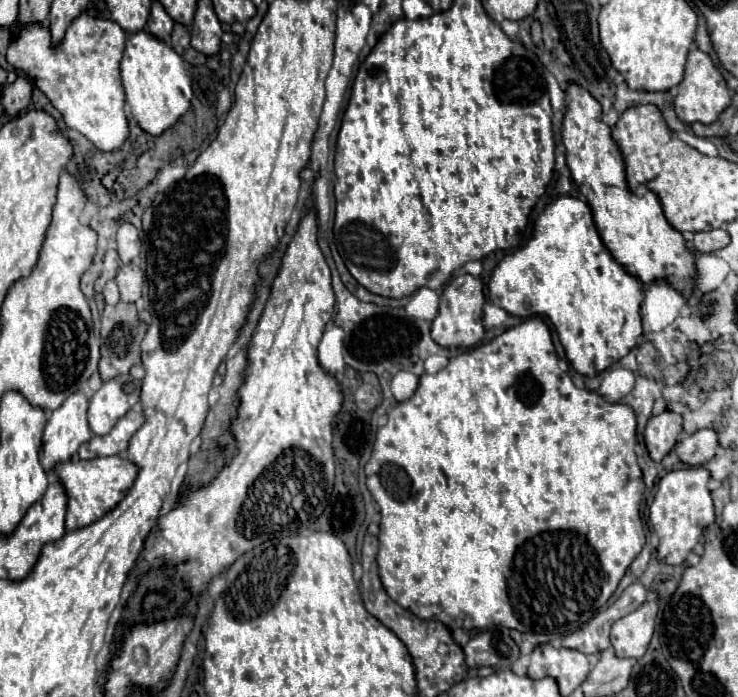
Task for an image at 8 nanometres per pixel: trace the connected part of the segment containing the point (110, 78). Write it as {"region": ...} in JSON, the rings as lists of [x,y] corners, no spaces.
{"region":[[[81,13],[67,29],[61,45],[51,47],[51,35],[43,25],[27,25],[15,29],[7,49],[7,63],[23,71],[37,89],[41,89],[51,105],[63,115],[65,125],[85,135],[99,151],[117,151],[129,137],[125,117],[125,93],[119,75],[119,61],[125,47],[125,31],[107,19]]]}

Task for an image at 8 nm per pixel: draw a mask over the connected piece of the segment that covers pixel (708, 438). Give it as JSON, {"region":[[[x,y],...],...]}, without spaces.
{"region":[[[701,429],[693,435],[689,435],[687,439],[679,441],[675,445],[675,453],[677,457],[685,463],[685,465],[703,465],[707,461],[711,461],[715,457],[715,449],[717,449],[719,441],[713,429]]]}

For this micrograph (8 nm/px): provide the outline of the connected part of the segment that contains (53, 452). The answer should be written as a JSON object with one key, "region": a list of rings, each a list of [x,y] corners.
{"region":[[[75,391],[59,409],[51,411],[43,433],[43,451],[39,457],[47,473],[55,463],[71,459],[79,445],[93,437],[87,423],[87,405],[89,399],[83,395],[83,391]]]}

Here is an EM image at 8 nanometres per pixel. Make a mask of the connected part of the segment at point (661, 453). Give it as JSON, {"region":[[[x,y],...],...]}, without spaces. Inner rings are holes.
{"region":[[[663,411],[653,415],[645,427],[645,445],[653,461],[661,461],[677,443],[679,433],[683,431],[683,419],[679,413]]]}

